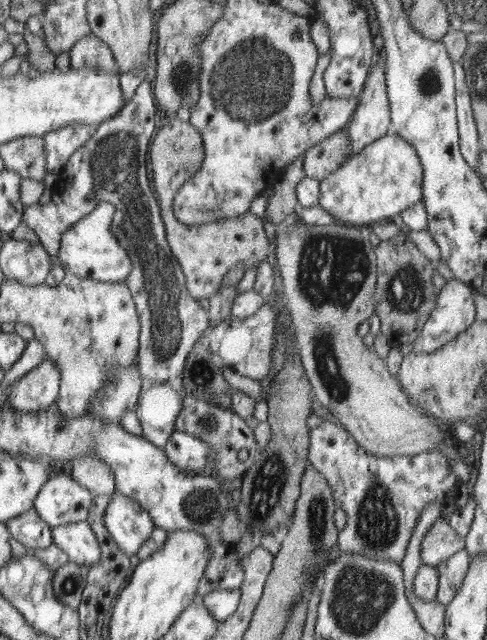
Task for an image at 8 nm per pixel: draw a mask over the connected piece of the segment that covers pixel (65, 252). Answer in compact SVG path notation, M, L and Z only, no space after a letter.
M100 201L83 219L71 225L63 232L58 249L58 257L64 269L78 277L99 282L125 282L132 270L131 259L125 248L120 246L110 227L115 207L106 201Z

